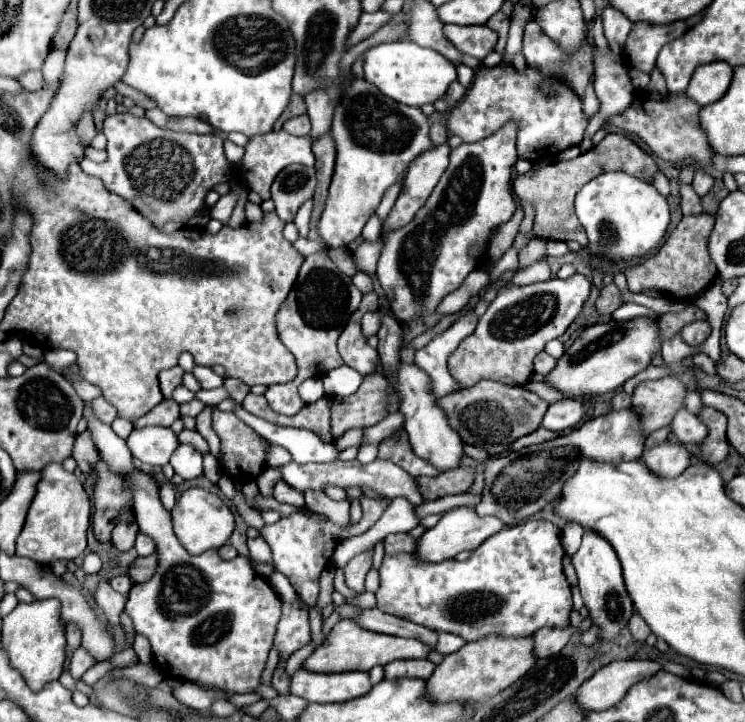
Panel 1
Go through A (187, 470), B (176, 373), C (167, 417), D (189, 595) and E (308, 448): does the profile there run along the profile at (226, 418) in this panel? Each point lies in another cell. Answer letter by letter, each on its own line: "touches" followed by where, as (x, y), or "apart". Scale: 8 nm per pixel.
A: apart
B: apart
C: apart
D: apart
E: touches (249, 427)

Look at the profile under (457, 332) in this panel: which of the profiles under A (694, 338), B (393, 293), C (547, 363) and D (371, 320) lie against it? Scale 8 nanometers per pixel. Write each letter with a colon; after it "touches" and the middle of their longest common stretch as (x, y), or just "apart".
A: apart
B: apart
C: apart
D: apart

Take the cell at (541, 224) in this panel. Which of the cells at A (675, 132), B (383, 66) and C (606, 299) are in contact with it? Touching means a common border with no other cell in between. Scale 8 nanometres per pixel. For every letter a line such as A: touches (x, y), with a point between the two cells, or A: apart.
A: touches (625, 133)
B: apart
C: apart

